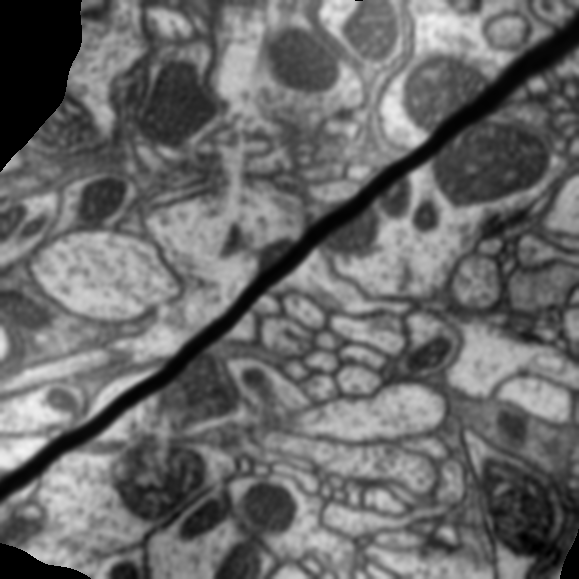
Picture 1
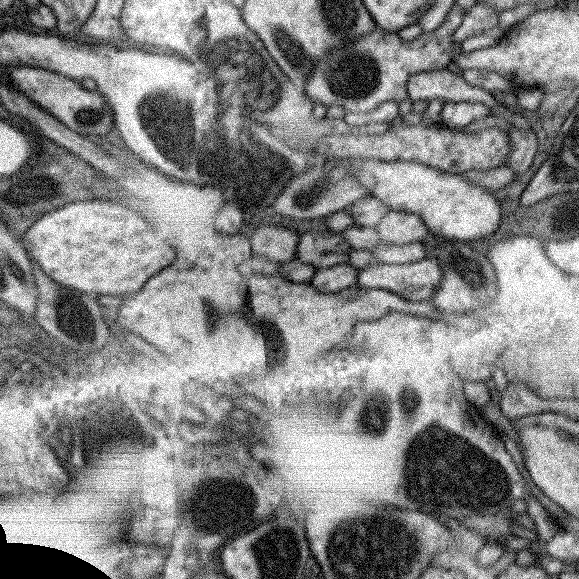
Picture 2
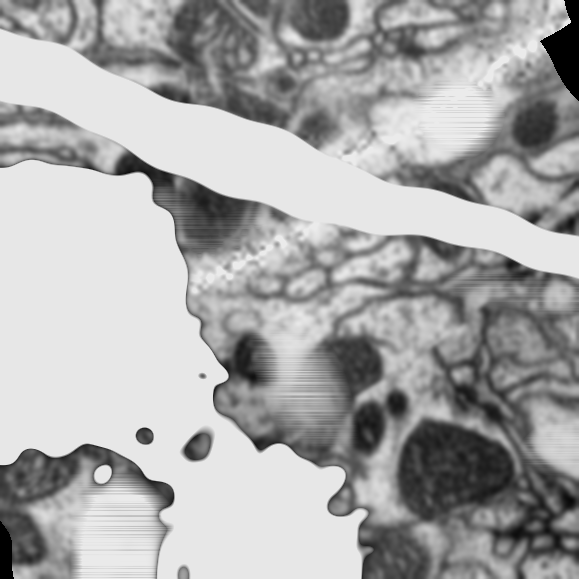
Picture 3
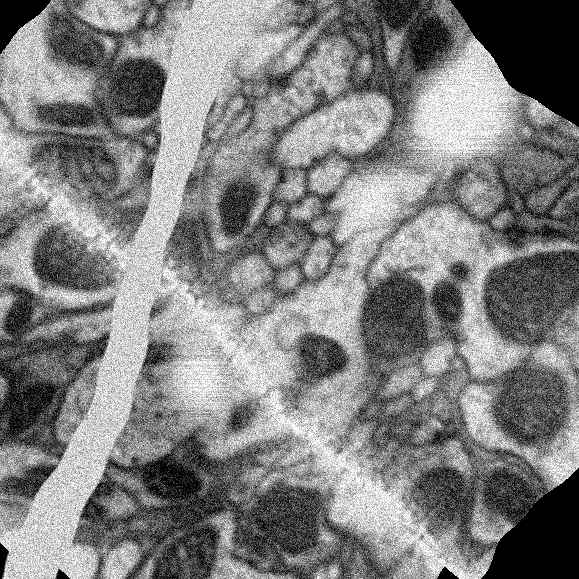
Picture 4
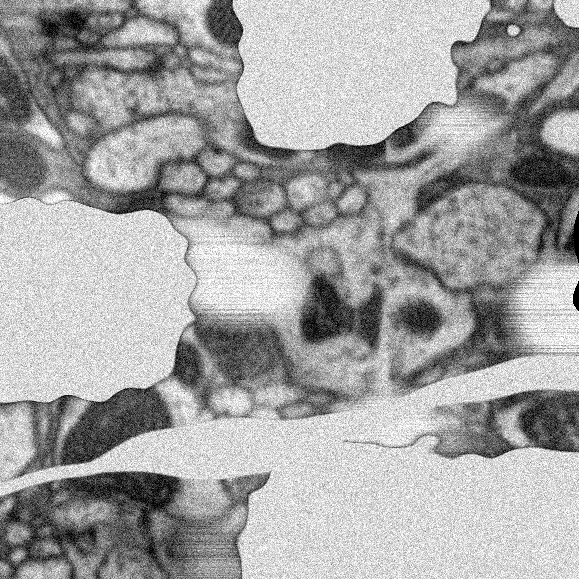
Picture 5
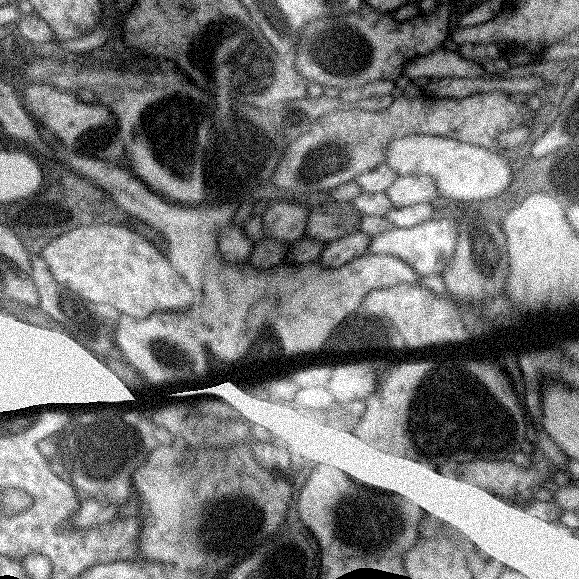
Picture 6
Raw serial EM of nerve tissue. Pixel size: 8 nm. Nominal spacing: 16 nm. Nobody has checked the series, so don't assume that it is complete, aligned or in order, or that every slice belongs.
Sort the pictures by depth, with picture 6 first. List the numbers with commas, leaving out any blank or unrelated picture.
6, 5, 4, 3, 2, 1

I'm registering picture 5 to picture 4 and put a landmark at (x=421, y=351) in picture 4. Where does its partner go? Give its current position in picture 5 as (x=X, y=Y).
(x=242, y=385)

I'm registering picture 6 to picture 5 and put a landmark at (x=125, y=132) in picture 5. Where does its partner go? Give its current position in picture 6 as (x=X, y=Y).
(x=465, y=147)

